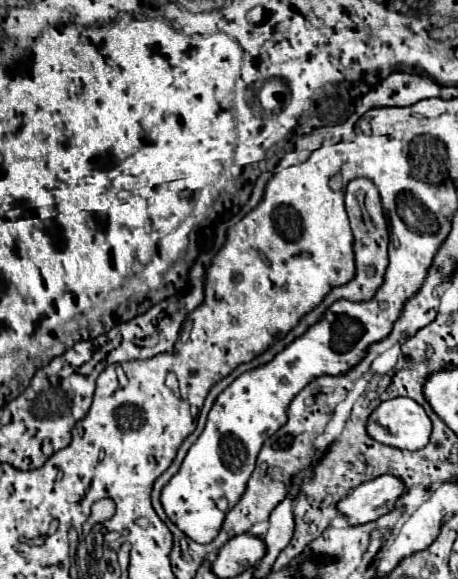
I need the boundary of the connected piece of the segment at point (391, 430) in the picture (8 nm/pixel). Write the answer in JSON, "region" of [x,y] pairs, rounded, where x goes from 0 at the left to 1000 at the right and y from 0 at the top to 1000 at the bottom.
{"region":[[[860,686],[860,689],[834,693],[812,710],[812,717],[803,720],[799,744],[825,765],[838,765],[838,769],[852,769],[852,772],[869,772],[869,775],[908,779],[908,775],[921,775],[934,765],[939,748],[943,748],[943,731],[939,731],[930,710],[908,693],[900,693],[891,686]]]}

